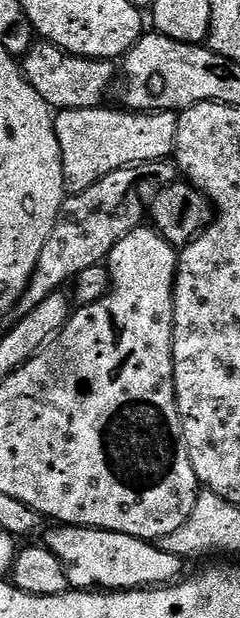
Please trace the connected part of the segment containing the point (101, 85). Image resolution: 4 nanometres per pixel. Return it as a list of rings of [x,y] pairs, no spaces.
[[[45,41],[35,42],[30,52],[21,56],[20,66],[32,89],[36,89],[36,93],[40,93],[40,97],[44,97],[46,104],[55,112],[103,106],[110,86],[116,83],[116,67],[111,60],[69,55],[55,43]]]

